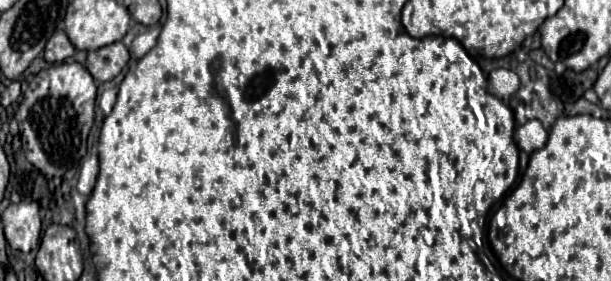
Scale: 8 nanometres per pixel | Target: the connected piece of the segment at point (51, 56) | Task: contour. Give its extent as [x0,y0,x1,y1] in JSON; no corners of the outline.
[45,28,75,64]

